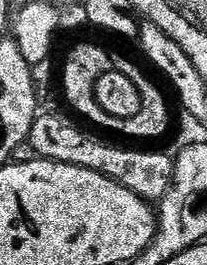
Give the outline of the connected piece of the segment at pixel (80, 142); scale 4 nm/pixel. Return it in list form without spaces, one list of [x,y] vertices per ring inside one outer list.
[[[40,111],[36,115],[29,140],[39,158],[105,174],[148,202],[162,200],[171,185],[175,161],[170,155],[167,157],[163,152],[142,152],[139,148],[118,148],[115,144],[106,144],[105,141],[82,132],[77,125],[70,124],[65,117],[58,116],[55,112]]]

